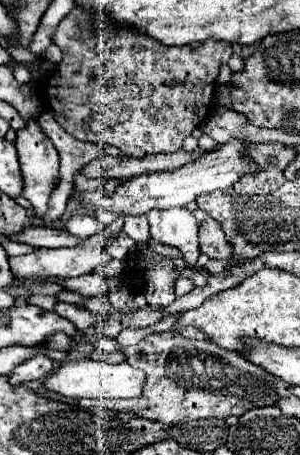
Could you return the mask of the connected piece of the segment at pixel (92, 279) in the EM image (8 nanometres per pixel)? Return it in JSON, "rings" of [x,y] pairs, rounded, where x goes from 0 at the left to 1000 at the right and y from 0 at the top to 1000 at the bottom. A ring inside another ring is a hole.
{"rings":[[[287,600],[273,609],[247,609],[247,613],[220,613],[220,618],[193,618],[207,631],[233,635],[233,640],[260,640],[280,653],[320,653],[360,640],[353,618],[340,604],[327,600]]]}

